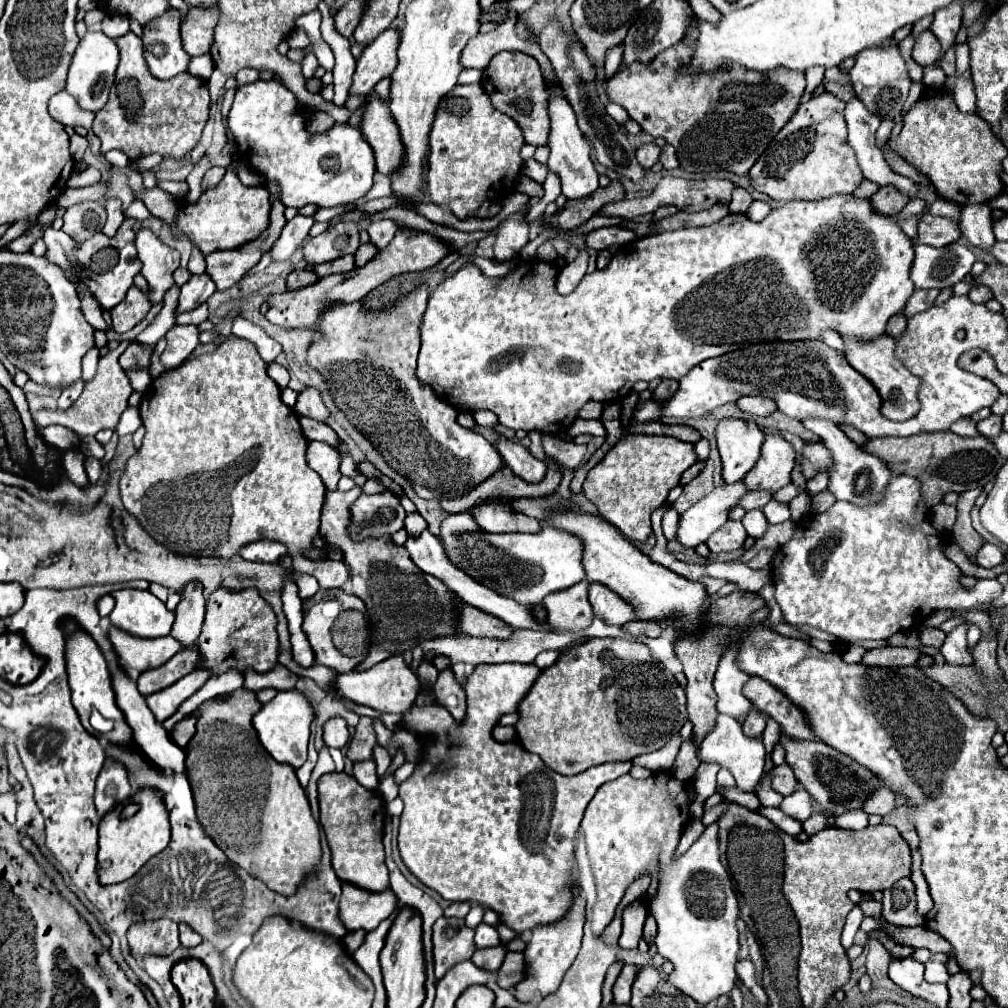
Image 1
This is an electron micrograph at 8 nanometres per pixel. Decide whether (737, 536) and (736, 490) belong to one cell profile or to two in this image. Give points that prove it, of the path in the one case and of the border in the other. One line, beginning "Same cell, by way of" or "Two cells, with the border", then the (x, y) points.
Two cells, with the border (706, 543), (707, 539), (713, 533), (715, 533), (715, 531), (718, 531), (726, 523), (726, 520), (728, 520)

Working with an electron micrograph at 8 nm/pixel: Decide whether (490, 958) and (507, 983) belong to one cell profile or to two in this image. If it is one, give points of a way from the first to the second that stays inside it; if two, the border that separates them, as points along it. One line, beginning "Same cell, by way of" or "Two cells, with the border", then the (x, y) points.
Two cells, with the border (494, 976), (496, 972), (499, 970), (499, 967), (503, 964), (503, 959), (505, 958), (505, 955), (508, 953), (508, 951)

